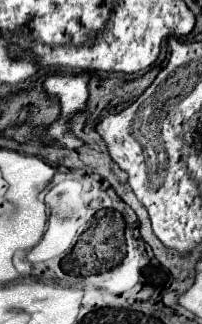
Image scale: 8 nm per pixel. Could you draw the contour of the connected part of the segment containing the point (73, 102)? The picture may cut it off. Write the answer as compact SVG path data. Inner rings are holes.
M54 75L44 81L44 91L50 97L58 97L60 113L86 113L88 109L88 83L90 75Z

